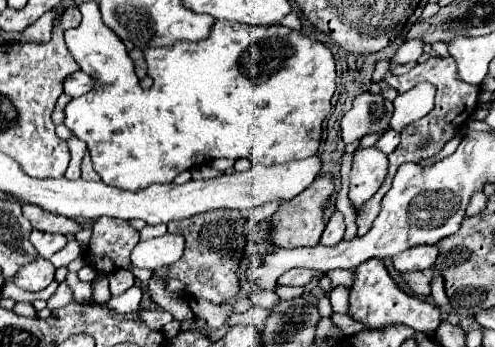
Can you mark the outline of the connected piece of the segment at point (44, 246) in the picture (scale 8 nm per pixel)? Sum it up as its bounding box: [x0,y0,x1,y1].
[31,230,67,258]

